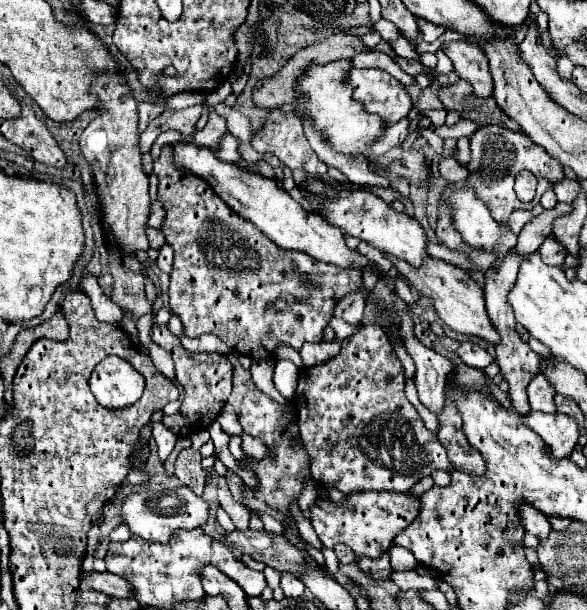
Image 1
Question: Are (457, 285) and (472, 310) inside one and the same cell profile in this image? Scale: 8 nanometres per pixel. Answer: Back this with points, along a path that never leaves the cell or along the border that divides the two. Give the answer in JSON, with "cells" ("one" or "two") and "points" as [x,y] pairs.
{"cells":"one","points":[[469,298]]}

